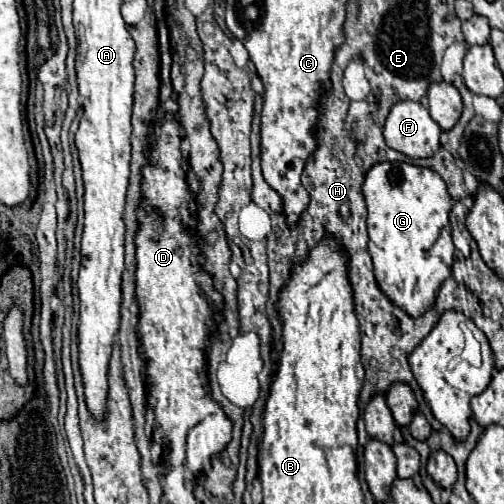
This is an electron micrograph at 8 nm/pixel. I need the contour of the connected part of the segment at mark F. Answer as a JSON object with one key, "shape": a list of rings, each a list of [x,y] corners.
{"shape":[[[401,101],[391,109],[383,125],[383,137],[387,147],[411,159],[431,157],[441,147],[441,127],[421,103],[413,101]]]}

